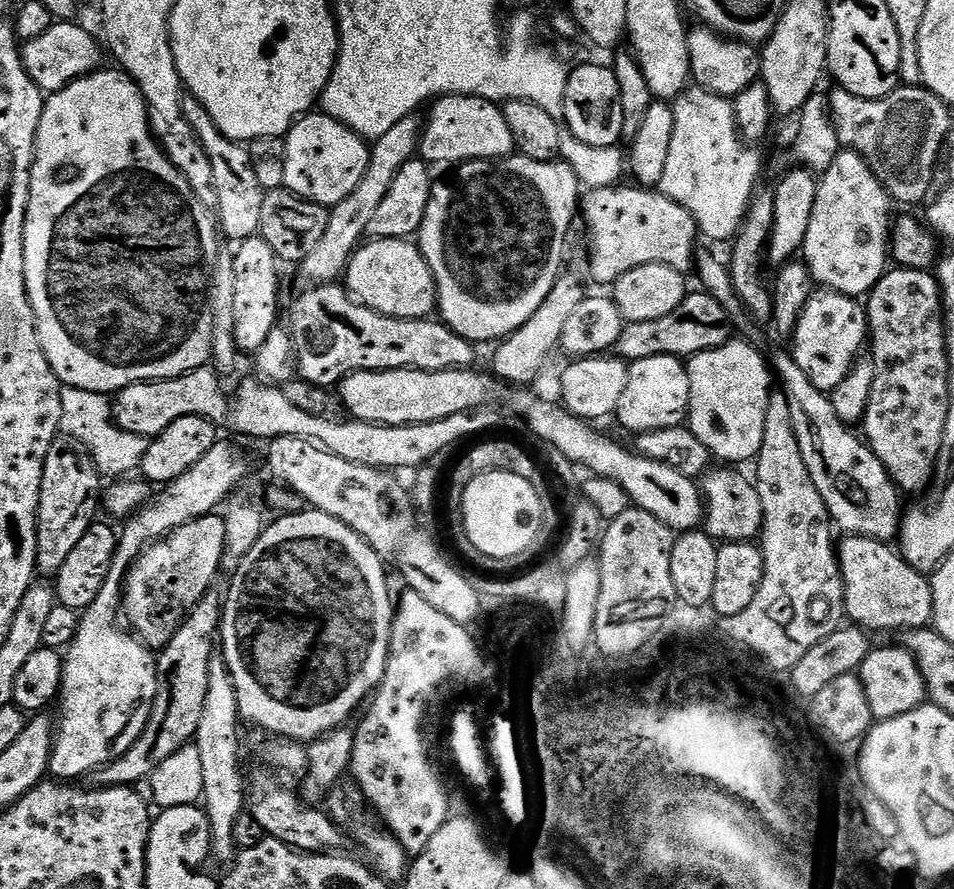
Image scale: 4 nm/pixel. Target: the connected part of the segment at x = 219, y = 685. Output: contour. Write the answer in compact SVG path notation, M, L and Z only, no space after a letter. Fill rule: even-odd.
M213 658L206 707L202 710L202 722L198 722L194 745L202 756L202 807L208 814L212 831L212 856L225 862L231 861L238 851L236 819L246 812L246 776L244 780L244 772L240 769L240 724L238 694L234 690L230 670L222 658Z

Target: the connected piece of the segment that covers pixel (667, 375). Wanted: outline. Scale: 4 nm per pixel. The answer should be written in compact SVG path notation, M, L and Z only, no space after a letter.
M678 356L642 358L628 364L626 390L618 402L615 419L631 434L681 427L688 419L690 378L688 365Z

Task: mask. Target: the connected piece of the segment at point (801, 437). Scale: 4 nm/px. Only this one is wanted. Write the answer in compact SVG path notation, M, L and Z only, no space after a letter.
M784 349L770 356L770 366L780 382L780 390L790 405L795 437L814 486L826 502L833 523L847 535L893 541L899 533L901 495L882 462L871 447L854 436L834 411L831 397L810 382L793 357Z

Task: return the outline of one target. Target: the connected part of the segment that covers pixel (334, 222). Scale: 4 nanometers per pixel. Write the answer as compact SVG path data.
M413 114L402 118L398 126L392 127L387 134L382 134L382 138L374 141L370 148L366 174L362 174L362 182L358 182L355 190L347 198L342 198L342 202L331 205L326 230L318 246L314 246L314 250L310 250L310 254L306 254L306 258L298 265L301 278L308 280L304 282L312 286L334 284L347 273L352 255L368 236L368 227L378 205L386 198L394 178L398 178L398 170L402 170L402 166L406 166L406 162L410 162L417 155L421 131L421 117Z

